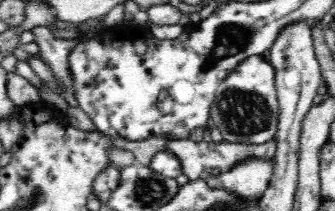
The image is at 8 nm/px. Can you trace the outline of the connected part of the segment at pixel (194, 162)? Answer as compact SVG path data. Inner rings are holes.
M277 130L274 132L274 137L272 137L268 142L264 144L257 144L252 146L246 146L238 143L229 143L223 140L221 143L214 141L206 142L194 142L190 139L186 140L165 140L162 144L160 150L156 150L156 156L158 153L168 153L177 159L177 162L181 165L181 170L184 175L188 177L188 181L194 182L199 179L199 175L204 170L210 170L212 168L220 168L220 171L224 172L226 169L230 169L234 162L238 163L241 159L245 157L252 157L256 155L258 157L274 157L277 152Z

